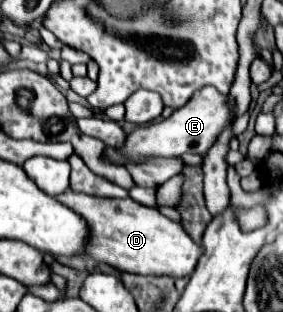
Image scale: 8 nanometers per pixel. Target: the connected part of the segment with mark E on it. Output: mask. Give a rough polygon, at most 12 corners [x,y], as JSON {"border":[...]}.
{"border":[[211,87],[169,119],[135,127],[105,159],[127,167],[151,157],[203,155],[231,121]]}

